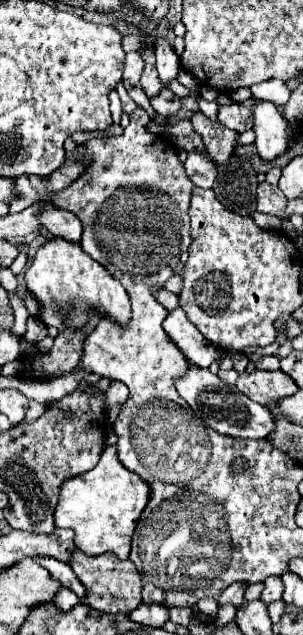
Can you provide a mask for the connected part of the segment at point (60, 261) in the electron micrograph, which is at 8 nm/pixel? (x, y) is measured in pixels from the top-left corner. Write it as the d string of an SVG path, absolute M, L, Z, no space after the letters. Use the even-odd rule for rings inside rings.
M61 237L39 247L31 267L25 271L25 287L41 307L37 319L47 327L59 329L59 333L67 327L85 329L93 313L99 313L103 319L121 327L131 319L131 305L123 285L113 279L103 265L83 253L81 245L73 245Z

